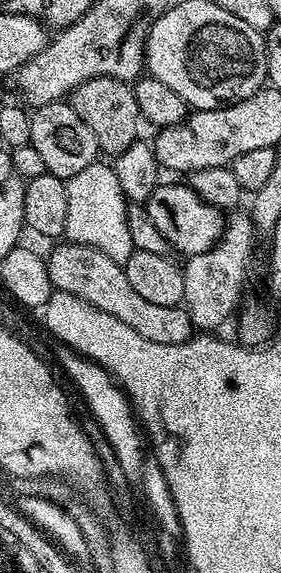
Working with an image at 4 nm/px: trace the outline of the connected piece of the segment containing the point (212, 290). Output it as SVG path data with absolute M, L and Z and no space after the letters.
M232 211L226 217L225 232L216 246L203 254L186 259L184 274L184 303L196 329L203 332L215 330L238 309L239 300L253 258L255 227L248 213Z

